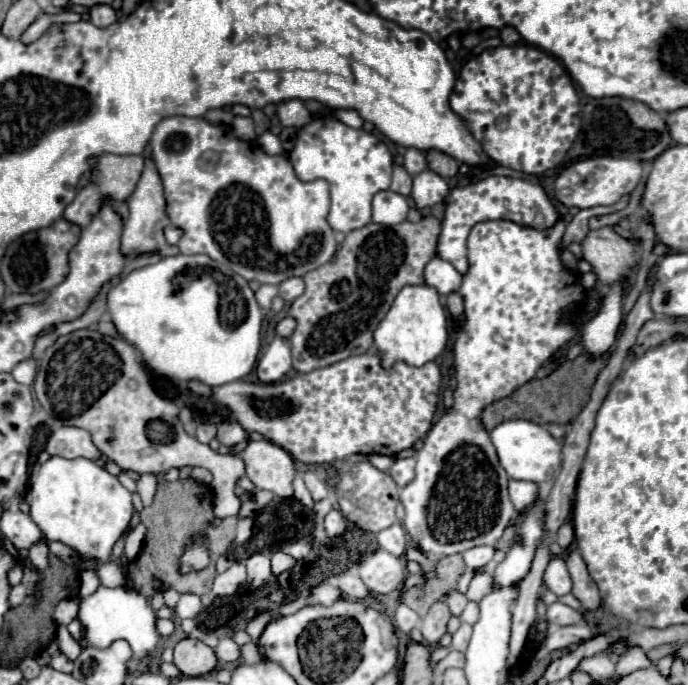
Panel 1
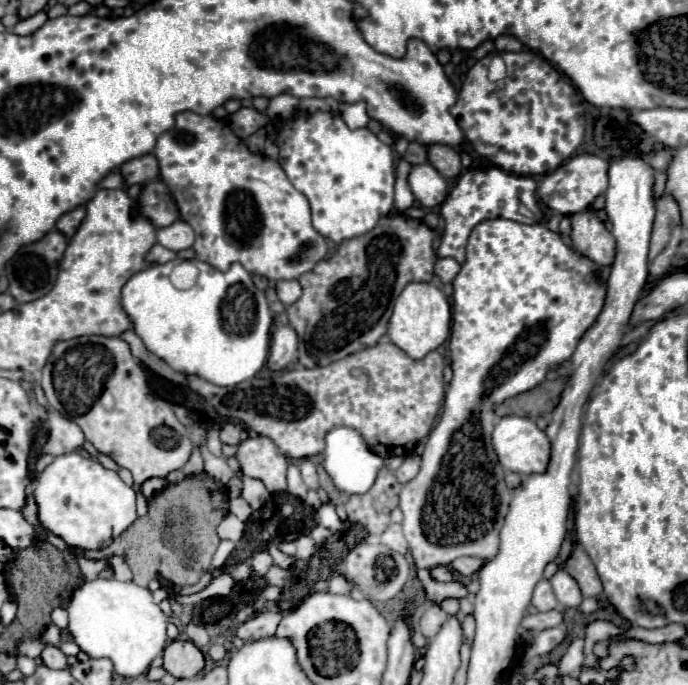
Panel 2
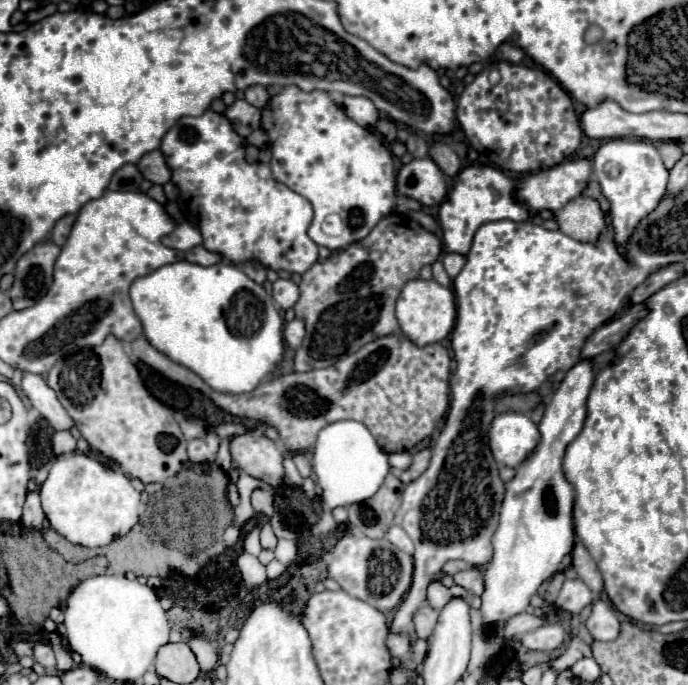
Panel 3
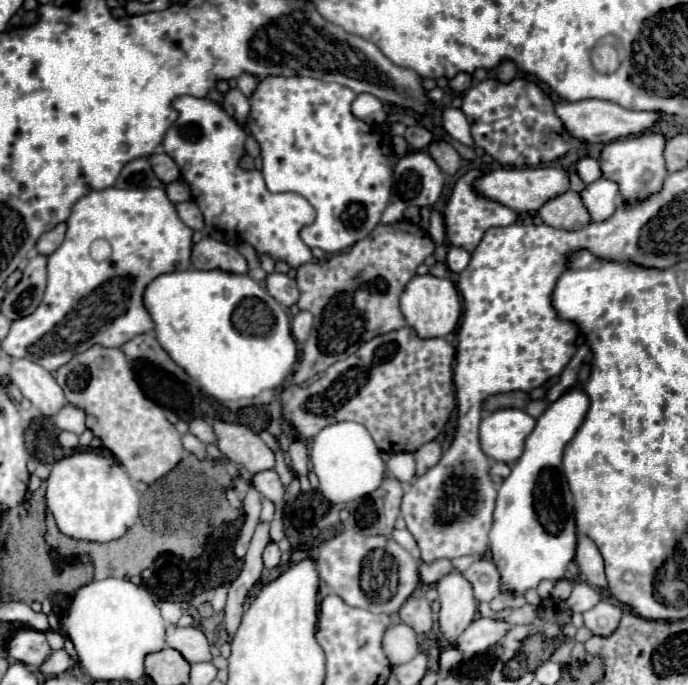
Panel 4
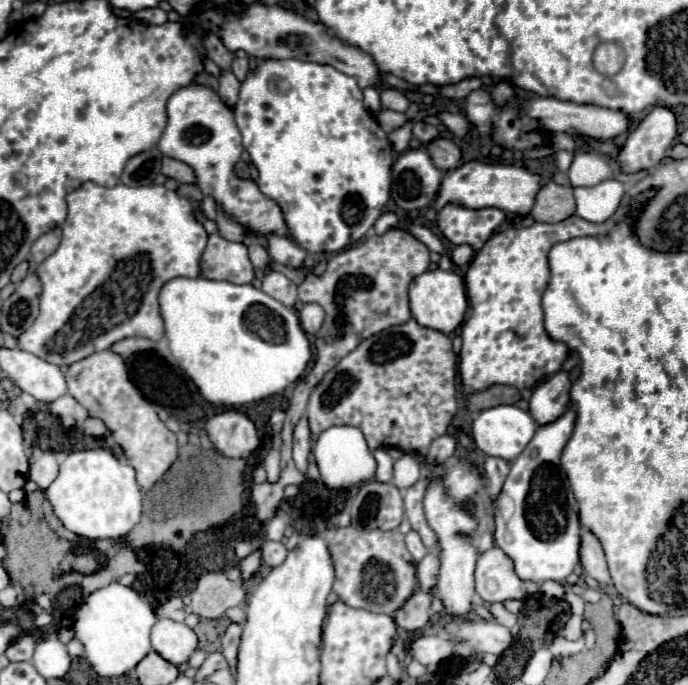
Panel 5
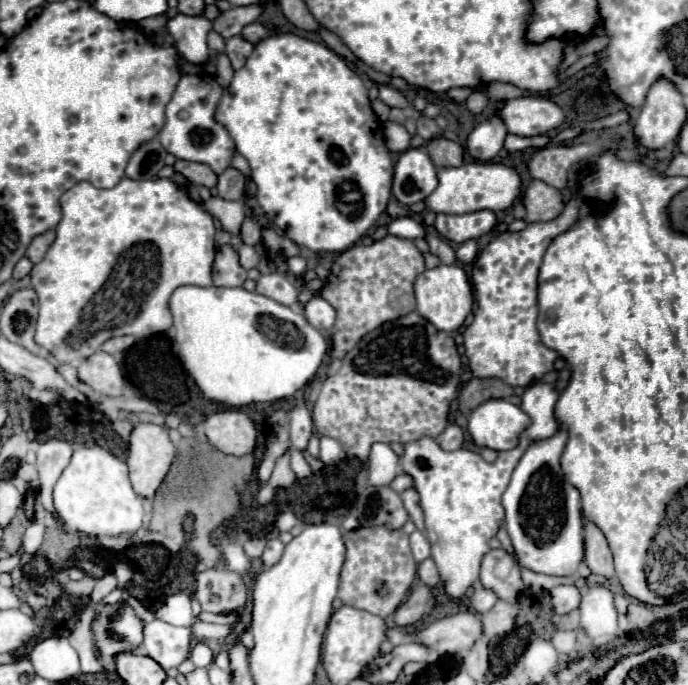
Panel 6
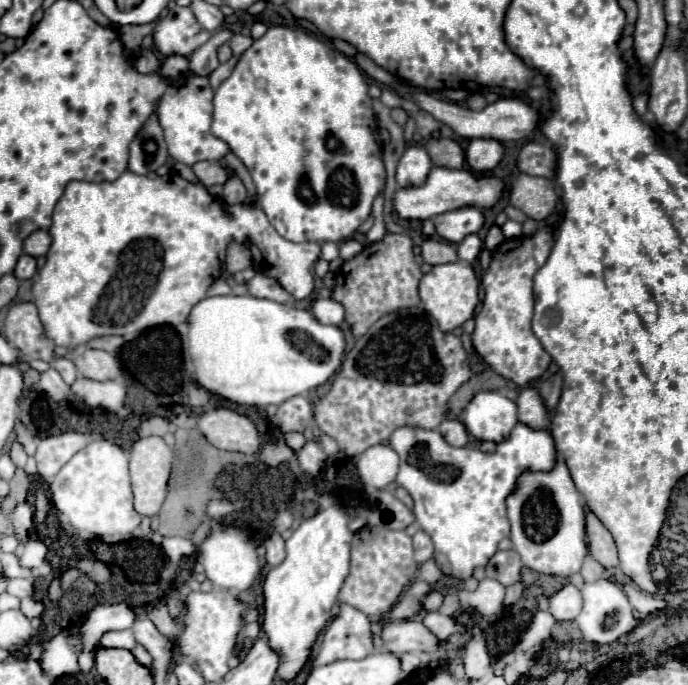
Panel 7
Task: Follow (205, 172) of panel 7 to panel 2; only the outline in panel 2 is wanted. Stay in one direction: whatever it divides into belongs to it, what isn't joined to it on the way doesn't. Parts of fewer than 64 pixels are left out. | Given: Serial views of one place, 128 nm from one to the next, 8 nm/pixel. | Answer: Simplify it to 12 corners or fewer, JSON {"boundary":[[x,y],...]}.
{"boundary":[[154,154],[128,160],[120,168],[126,184],[160,178]]}

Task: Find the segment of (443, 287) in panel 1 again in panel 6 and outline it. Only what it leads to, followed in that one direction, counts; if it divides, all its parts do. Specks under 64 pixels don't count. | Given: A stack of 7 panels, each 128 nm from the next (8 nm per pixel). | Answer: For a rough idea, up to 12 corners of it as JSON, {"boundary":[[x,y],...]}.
{"boundary":[[466,240],[458,246],[456,258],[460,264],[476,260],[478,242]]}

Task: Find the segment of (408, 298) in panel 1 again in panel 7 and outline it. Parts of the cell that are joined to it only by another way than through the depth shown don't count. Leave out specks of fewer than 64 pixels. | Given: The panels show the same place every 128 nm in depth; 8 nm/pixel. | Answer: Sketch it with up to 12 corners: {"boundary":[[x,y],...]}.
{"boundary":[[460,260],[434,266],[420,298],[442,332],[474,318],[480,280]]}

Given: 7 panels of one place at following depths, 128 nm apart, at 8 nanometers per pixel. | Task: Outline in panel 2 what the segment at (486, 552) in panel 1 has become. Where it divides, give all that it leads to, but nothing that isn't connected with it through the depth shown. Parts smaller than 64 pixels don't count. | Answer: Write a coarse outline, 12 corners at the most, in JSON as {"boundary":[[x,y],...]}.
{"boundary":[[456,558],[450,566],[464,576],[472,576],[484,564],[480,558]]}

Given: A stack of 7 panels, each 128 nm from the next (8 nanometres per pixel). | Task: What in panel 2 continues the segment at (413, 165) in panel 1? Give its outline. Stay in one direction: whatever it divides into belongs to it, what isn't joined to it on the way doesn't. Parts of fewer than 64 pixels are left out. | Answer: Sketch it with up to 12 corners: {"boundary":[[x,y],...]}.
{"boundary":[[410,142],[404,158],[410,164],[424,164],[424,144]]}

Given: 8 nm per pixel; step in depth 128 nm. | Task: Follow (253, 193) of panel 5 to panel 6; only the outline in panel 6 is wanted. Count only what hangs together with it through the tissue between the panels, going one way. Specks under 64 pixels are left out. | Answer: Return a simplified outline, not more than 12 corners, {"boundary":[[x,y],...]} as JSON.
{"boundary":[[184,74],[158,138],[178,160],[230,166],[234,142],[214,122],[222,86]]}

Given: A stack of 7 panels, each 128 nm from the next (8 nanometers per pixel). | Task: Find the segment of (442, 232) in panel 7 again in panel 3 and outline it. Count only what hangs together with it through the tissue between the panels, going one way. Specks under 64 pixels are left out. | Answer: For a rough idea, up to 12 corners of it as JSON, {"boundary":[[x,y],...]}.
{"boundary":[[466,166],[438,218],[446,252],[468,254],[476,230],[522,222],[514,180]]}

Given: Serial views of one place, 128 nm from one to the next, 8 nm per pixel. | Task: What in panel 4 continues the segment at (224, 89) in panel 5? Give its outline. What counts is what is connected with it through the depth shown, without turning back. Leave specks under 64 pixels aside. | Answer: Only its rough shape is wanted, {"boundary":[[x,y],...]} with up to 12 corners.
{"boundary":[[232,88],[224,94],[222,108],[244,122],[250,112],[248,98]]}

